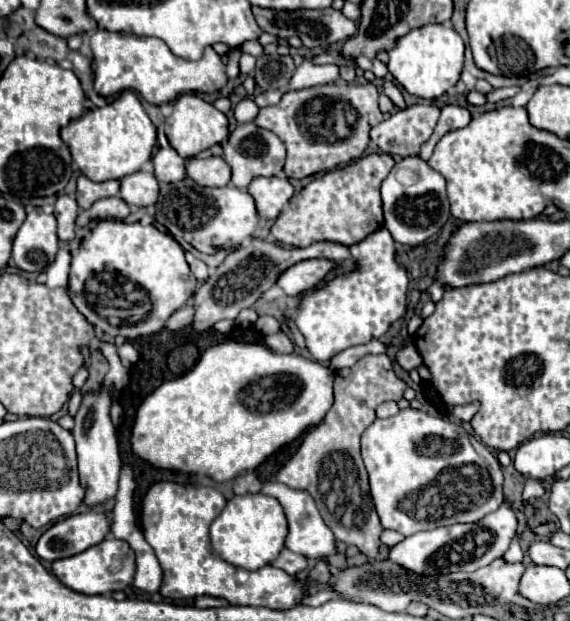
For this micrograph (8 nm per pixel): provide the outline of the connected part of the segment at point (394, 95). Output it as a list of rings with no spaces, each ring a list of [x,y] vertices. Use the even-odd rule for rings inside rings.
[[[386,82],[384,84],[384,94],[400,108],[400,110],[404,110],[406,108],[406,102],[404,102],[404,98],[402,98],[402,94],[400,94],[400,90],[392,84],[392,82]]]

